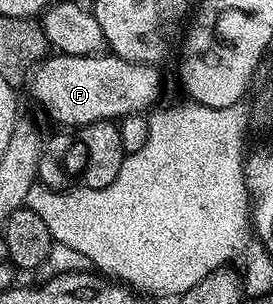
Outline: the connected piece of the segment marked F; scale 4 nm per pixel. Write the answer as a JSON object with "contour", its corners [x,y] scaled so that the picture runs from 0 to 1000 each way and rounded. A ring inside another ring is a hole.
{"contour":[[[179,184],[161,194],[165,217],[139,214],[114,266],[103,273],[121,322],[209,401],[377,401],[403,382],[454,382],[513,365],[516,349],[557,352],[575,306],[590,296],[590,257],[579,234],[557,220],[491,217],[462,211],[447,191],[425,184],[330,184],[319,191],[260,191],[249,184]]]}

